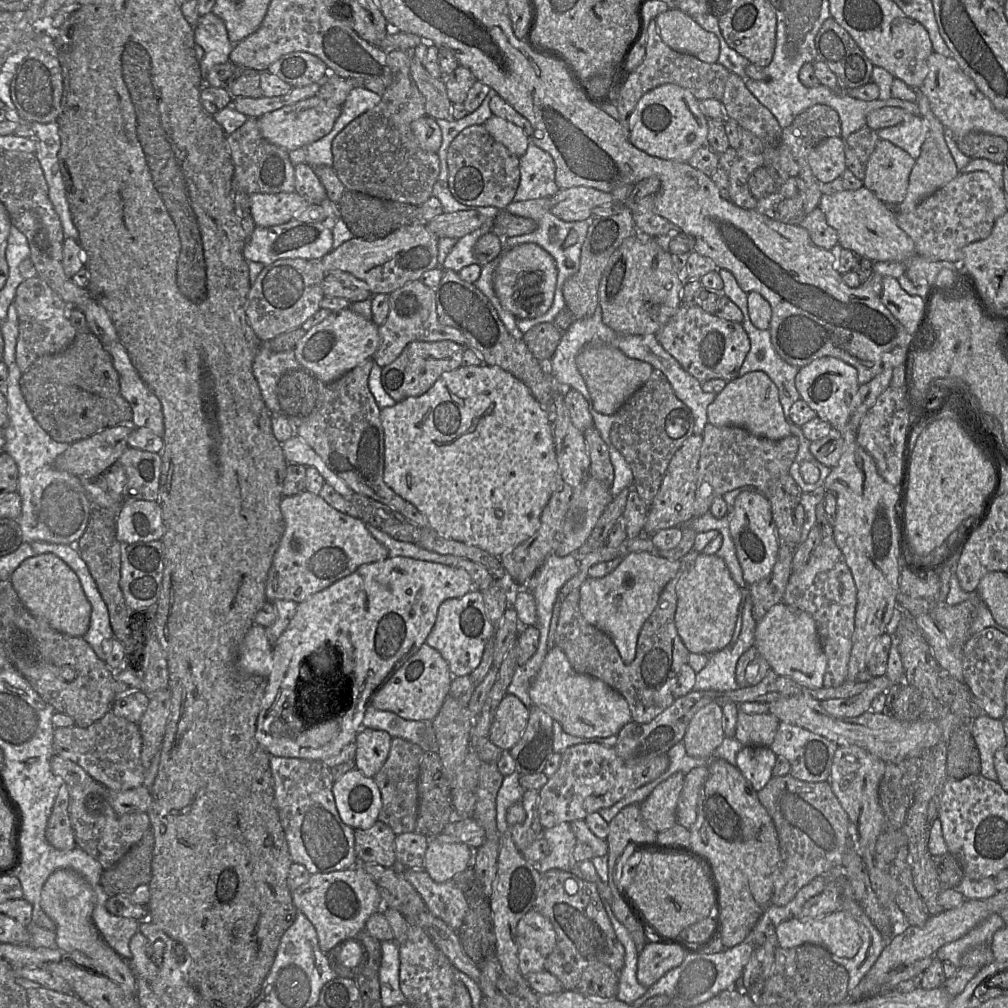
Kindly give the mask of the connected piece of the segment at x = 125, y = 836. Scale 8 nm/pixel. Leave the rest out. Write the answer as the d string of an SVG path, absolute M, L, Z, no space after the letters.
M54 755L50 761L53 774L68 788L69 814L77 846L97 860L103 869L115 865L150 829L147 812L118 814L109 803L109 789L94 780L81 766Z

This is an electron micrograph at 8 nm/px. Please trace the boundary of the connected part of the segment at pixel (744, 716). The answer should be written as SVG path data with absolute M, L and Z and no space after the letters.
M739 709L735 737L743 746L770 747L779 724L780 720L770 711L748 714Z

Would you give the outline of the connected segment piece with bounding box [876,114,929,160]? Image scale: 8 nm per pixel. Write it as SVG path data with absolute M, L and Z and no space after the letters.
M908 114L901 123L876 132L880 139L890 141L916 160L928 136L929 123L921 115Z

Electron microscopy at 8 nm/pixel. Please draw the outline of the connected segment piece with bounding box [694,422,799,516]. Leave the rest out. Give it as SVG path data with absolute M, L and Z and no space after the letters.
M709 422L706 423L702 436L694 516L710 511L716 497L741 486L754 486L759 492L766 493L768 487L779 477L789 474L799 448L799 441L793 434L780 440L770 440L754 436L742 427L717 427Z

